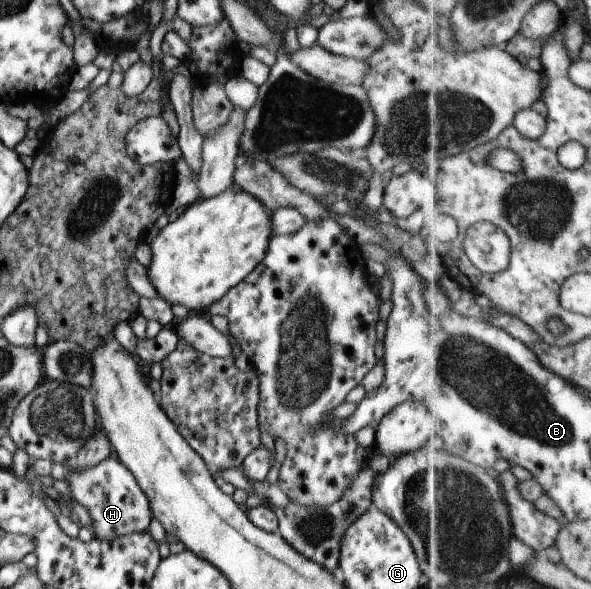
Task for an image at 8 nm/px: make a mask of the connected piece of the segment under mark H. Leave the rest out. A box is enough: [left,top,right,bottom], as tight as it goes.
[49,455,152,540]

